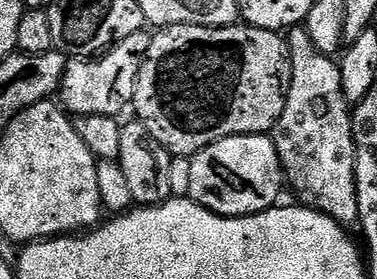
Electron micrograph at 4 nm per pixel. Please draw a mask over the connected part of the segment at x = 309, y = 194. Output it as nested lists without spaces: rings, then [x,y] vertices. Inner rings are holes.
[[[303,27],[291,28],[286,35],[292,62],[286,109],[272,126],[270,138],[284,166],[286,183],[296,190],[301,204],[329,215],[334,221],[352,225],[359,220],[356,188],[356,142],[352,132],[352,111],[342,93],[339,62],[322,53]]]

